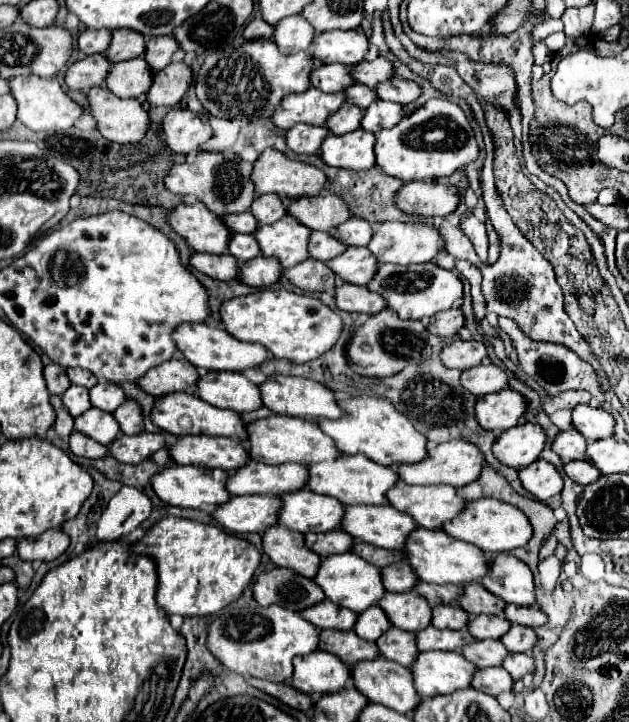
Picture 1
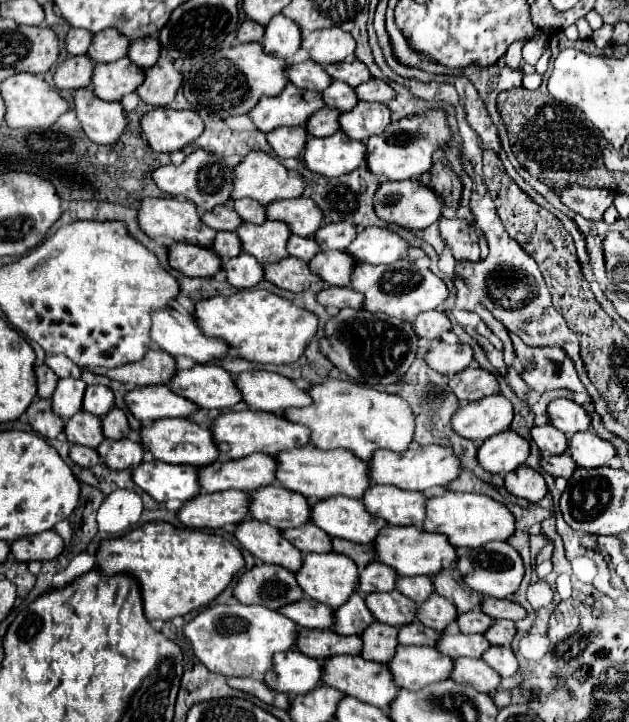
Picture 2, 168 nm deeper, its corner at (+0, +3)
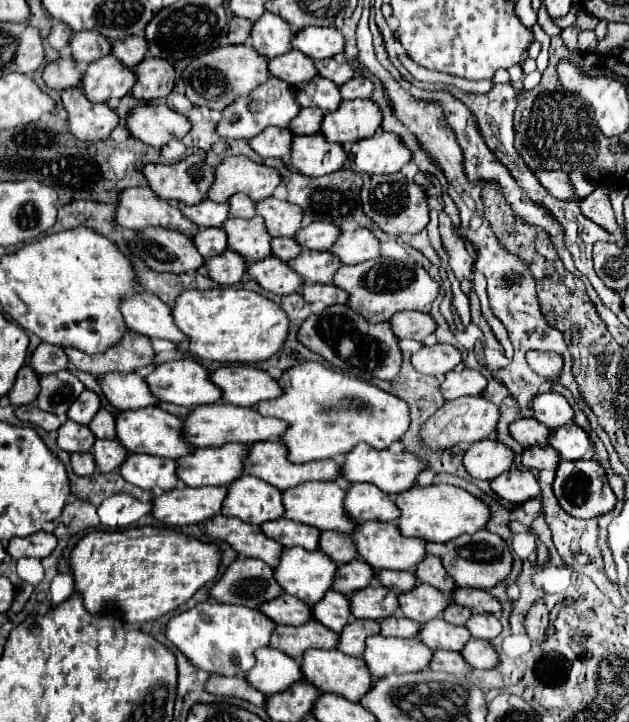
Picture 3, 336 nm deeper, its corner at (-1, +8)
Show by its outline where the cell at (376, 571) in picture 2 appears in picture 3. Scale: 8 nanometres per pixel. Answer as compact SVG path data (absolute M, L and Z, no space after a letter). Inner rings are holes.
M357 558L349 564L343 564L337 570L337 580L333 582L333 590L351 596L353 592L367 588L373 582L373 578L375 578L375 570L369 568L365 560Z

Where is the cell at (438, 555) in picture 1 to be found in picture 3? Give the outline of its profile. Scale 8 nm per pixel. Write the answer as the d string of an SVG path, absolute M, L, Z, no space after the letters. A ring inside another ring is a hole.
M365 522L359 524L359 530L353 532L353 542L357 546L359 556L373 566L375 570L415 570L415 566L425 558L425 538L407 538L397 530L395 522Z

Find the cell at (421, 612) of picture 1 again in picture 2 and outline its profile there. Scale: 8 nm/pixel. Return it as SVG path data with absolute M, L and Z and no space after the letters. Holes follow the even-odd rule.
M390 591L390 593L370 593L364 599L368 611L372 617L380 623L400 627L404 623L414 621L416 613L416 603L408 597L404 597L400 591Z

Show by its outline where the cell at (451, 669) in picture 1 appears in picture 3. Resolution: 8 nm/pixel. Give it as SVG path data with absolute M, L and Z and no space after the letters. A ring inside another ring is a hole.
M371 636L367 638L367 648L363 654L373 678L385 678L389 674L409 674L429 668L433 650L429 650L419 638L387 638Z

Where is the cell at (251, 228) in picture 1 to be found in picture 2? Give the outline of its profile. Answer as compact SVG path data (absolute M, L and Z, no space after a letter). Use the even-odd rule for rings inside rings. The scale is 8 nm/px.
M232 205L228 207L214 207L212 211L202 215L202 221L212 227L214 231L236 231L236 227L242 223L238 213Z

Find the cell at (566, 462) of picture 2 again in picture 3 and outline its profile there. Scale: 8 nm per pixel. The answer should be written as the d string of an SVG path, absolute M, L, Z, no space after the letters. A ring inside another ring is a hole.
M545 446L545 448L527 448L521 456L521 462L529 468L529 470L557 470L559 466L559 454L557 450L553 450L553 446Z

